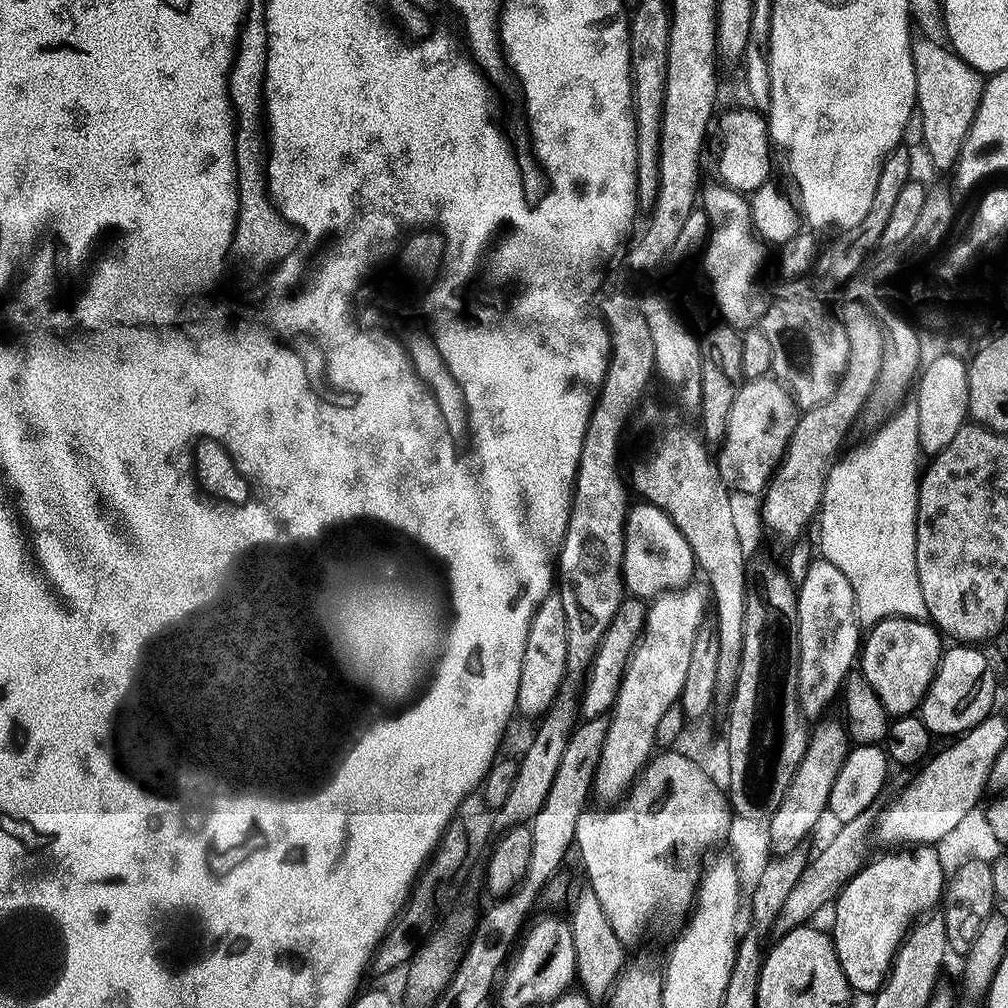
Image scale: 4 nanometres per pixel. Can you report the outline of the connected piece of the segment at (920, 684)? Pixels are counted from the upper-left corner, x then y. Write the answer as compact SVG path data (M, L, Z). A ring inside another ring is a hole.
M891 616L867 629L858 653L858 668L889 717L910 716L919 709L940 665L942 636L928 620Z

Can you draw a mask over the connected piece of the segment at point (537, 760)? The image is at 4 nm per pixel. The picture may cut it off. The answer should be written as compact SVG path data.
M557 699L548 708L547 712L539 717L536 733L532 736L532 741L528 744L528 749L524 752L524 757L519 757L516 776L513 778L513 785L506 795L503 805L498 808L500 814L501 829L507 830L513 826L524 826L531 821L543 806L550 790L554 774L558 771L558 764L562 759L563 751L566 750L568 739L574 728L578 724L578 704L575 699Z

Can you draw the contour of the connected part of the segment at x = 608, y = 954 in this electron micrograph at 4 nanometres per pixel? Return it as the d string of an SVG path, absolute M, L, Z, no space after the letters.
M591 890L580 892L572 900L572 909L566 913L568 929L574 938L574 958L576 959L576 980L579 991L589 1001L604 1002L620 973L626 967L624 952L626 946L614 934L614 926L610 926L610 918L606 918L606 910L602 910L602 902Z

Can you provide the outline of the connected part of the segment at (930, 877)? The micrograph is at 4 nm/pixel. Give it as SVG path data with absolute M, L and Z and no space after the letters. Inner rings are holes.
M918 844L893 852L896 852L893 856L869 859L851 876L834 901L836 913L832 916L830 935L842 974L846 974L846 982L856 994L879 992L905 936L918 918L941 903L944 894L946 871L933 845Z

